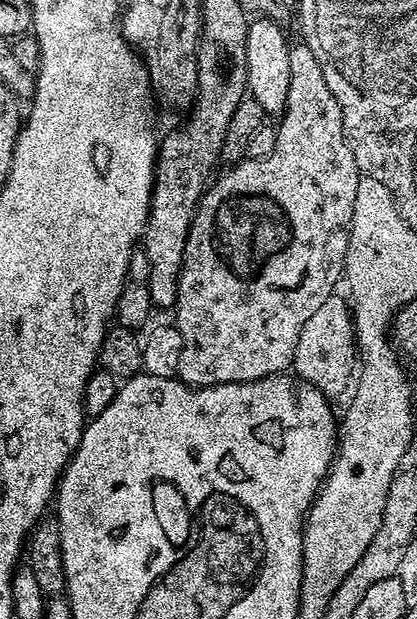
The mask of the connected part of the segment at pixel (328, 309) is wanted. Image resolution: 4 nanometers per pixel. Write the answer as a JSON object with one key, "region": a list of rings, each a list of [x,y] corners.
{"region":[[[333,294],[305,322],[301,338],[297,338],[293,372],[302,383],[312,384],[328,398],[341,395],[347,383],[349,388],[357,372],[357,341],[351,305],[344,297],[342,300],[339,294]]]}

